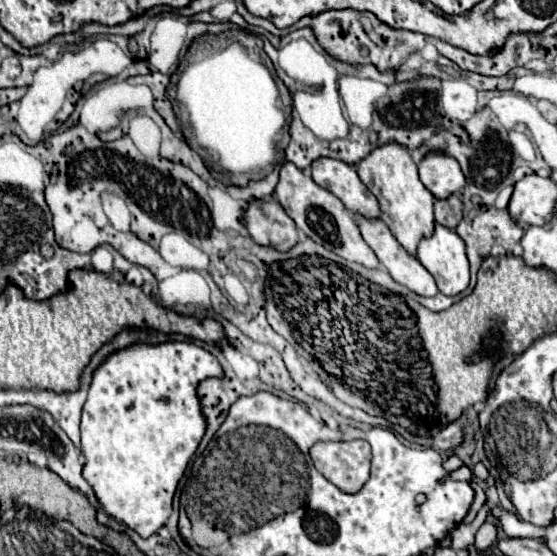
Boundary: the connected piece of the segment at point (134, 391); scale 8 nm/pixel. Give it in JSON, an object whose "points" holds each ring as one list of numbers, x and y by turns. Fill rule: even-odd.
{"points":[[170,341,170,343,162,343,162,345,144,345,144,343,138,343,138,345,132,345,132,349,122,349,120,353,112,353,96,371,94,371,94,379,92,379,92,385,90,385,90,391,88,391,88,399,84,403,84,409,82,409,82,455,86,457,86,463,84,463,84,479,90,483,90,487,94,489,96,493,96,499,98,503,102,505,102,509,120,525,126,525,130,529,134,529,140,537,150,537,154,535,170,517,172,513,172,499,174,499,174,491,176,491,176,485,180,481,180,477,184,475,184,469,190,461,190,457,194,455,194,451,198,449,198,443,206,431,206,421,200,413,200,401,196,397,196,385,204,379,204,377,220,377,220,365,216,361,216,357,208,351,204,351,202,347,194,345,194,343,184,343,184,341]]}

